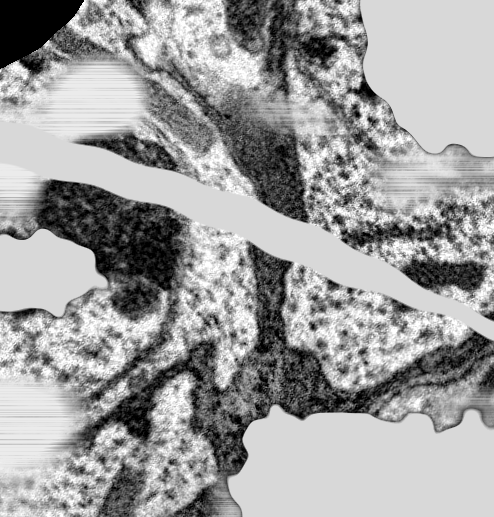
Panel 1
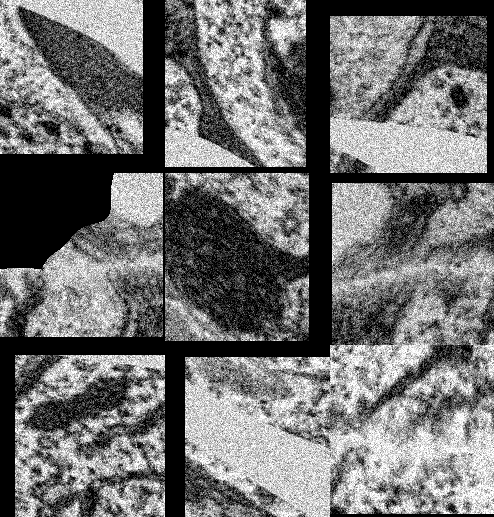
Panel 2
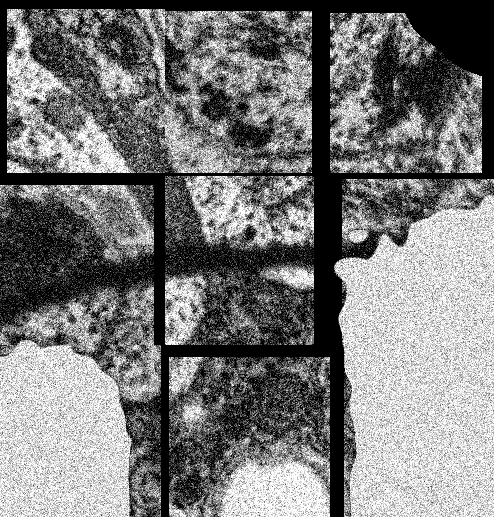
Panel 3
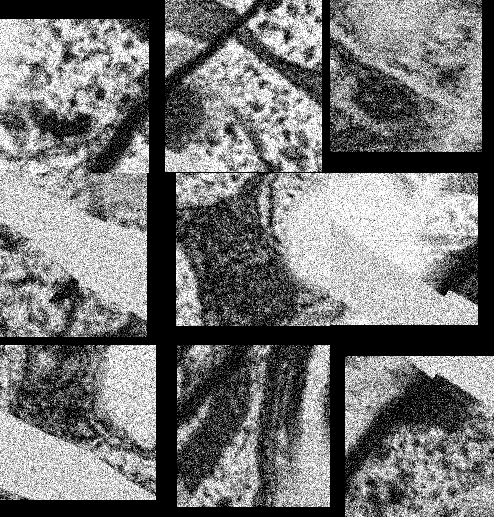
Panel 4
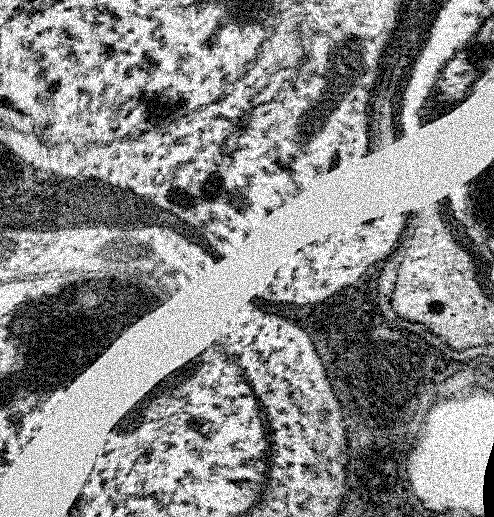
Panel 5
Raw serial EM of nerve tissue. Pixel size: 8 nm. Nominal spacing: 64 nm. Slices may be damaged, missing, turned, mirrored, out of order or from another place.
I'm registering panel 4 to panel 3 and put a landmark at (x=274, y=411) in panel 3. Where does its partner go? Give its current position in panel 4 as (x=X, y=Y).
(x=273, y=297)

